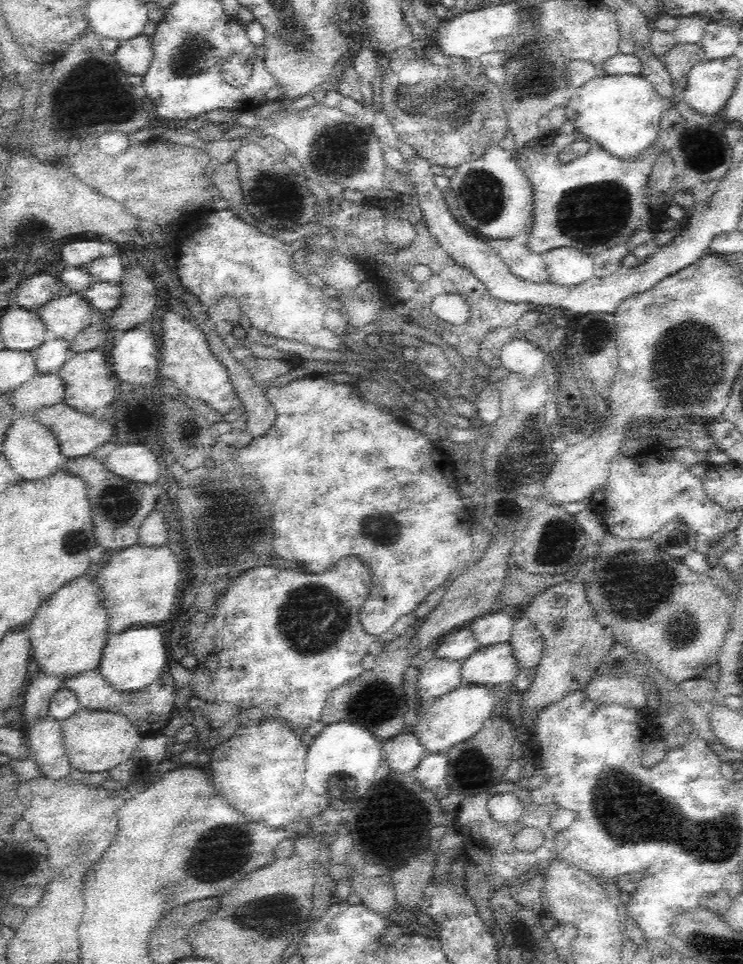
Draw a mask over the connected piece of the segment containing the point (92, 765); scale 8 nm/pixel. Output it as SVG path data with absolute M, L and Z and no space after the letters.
M80 708L60 723L70 766L82 772L106 772L122 764L143 737L123 714Z

